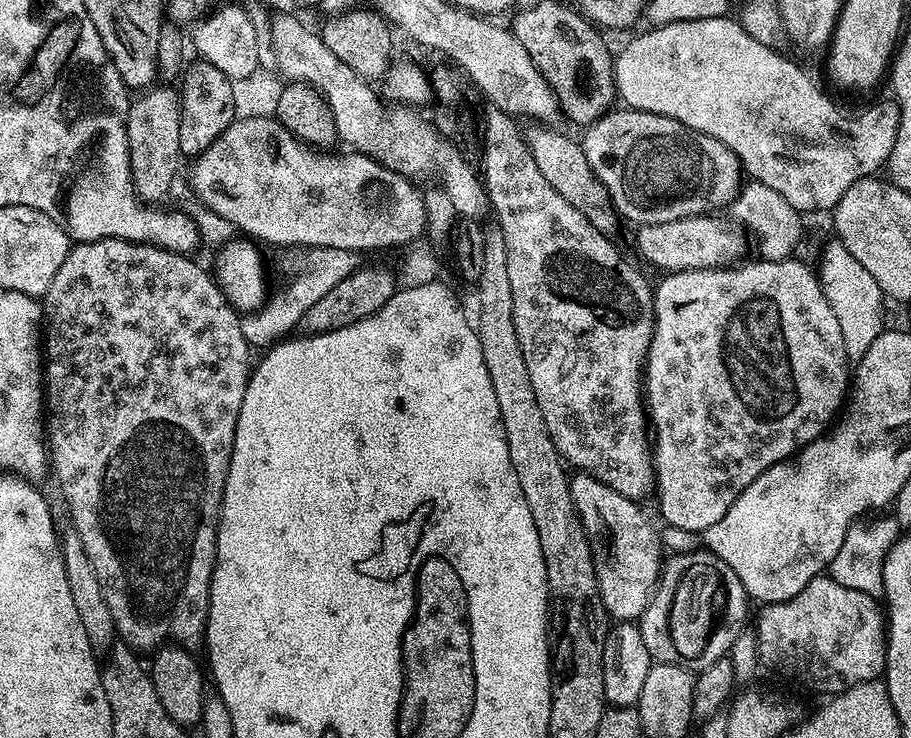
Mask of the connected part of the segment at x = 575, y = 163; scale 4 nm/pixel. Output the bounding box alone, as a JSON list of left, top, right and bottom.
[523,122,618,237]

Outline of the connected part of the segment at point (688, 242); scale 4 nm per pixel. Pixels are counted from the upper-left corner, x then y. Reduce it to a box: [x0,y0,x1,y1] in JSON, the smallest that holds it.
[635,214,748,273]

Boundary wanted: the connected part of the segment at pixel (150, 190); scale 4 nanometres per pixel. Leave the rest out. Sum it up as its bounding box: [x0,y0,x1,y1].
[128,86,182,202]

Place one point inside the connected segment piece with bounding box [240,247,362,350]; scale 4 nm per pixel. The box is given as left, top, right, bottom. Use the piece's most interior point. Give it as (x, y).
(310, 273)

